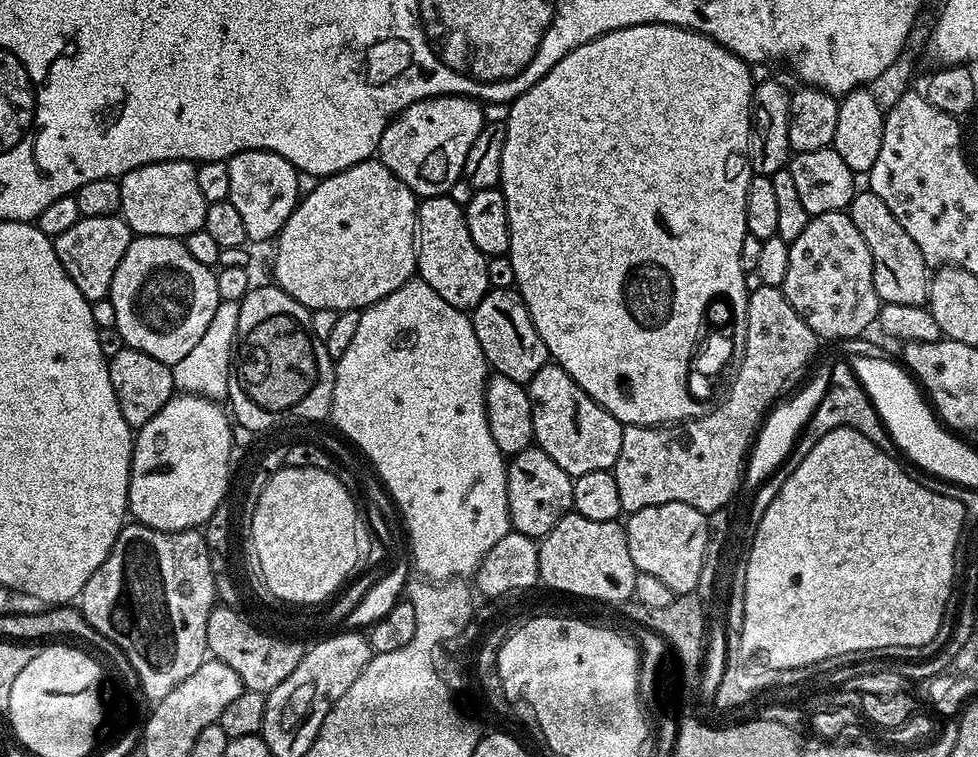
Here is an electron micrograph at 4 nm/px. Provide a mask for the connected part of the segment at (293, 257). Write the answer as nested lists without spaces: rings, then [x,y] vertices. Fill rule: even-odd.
[[[379,158],[363,160],[346,170],[342,170],[333,176],[323,177],[312,192],[301,195],[296,209],[290,214],[290,218],[282,226],[280,235],[275,237],[276,253],[272,256],[272,264],[276,267],[276,277],[274,283],[277,288],[290,294],[302,306],[310,310],[317,308],[333,308],[336,312],[354,312],[363,310],[374,302],[386,298],[386,294],[394,294],[398,286],[402,286],[406,281],[413,279],[417,275],[416,271],[416,210],[418,207],[418,197],[415,192],[411,192],[397,176],[395,176]]]

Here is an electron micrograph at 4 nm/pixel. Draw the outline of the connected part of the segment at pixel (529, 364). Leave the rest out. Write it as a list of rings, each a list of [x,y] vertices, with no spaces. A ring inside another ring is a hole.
[[[515,288],[489,290],[482,298],[482,302],[478,302],[478,306],[471,309],[470,315],[474,334],[478,334],[478,346],[482,346],[482,354],[487,358],[488,367],[495,375],[514,378],[514,382],[527,385],[528,381],[534,378],[534,374],[538,374],[538,370],[542,370],[542,366],[549,363],[550,357],[546,342],[542,342],[538,330],[534,330],[534,322],[530,318],[526,302]]]

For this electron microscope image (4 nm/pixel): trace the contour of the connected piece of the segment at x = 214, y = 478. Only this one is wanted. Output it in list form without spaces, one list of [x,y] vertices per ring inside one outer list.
[[[176,394],[146,426],[135,433],[132,446],[132,469],[128,483],[128,511],[131,519],[163,532],[181,532],[187,528],[199,529],[207,524],[215,508],[228,495],[228,467],[232,464],[233,421],[229,413],[219,408],[215,399],[205,396]]]

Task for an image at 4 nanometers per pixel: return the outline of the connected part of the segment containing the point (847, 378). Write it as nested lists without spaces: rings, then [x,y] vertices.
[[[836,362],[832,364],[828,389],[822,400],[818,402],[817,408],[820,412],[814,410],[808,424],[800,430],[800,435],[796,439],[792,452],[778,466],[776,472],[772,476],[765,478],[763,484],[755,489],[751,501],[756,504],[756,512],[764,512],[766,506],[770,506],[770,502],[774,502],[774,494],[778,494],[782,482],[786,482],[786,478],[790,474],[794,474],[794,470],[798,470],[798,466],[802,466],[802,458],[806,458],[806,454],[810,454],[812,447],[826,434],[830,434],[830,430],[853,428],[862,434],[868,432],[866,438],[870,438],[870,442],[874,442],[874,446],[878,446],[883,452],[890,452],[893,449],[894,442],[888,432],[888,427],[884,425],[884,419],[880,417],[878,410],[872,405],[872,399],[868,397],[867,390],[860,385],[860,379],[852,372],[851,363],[838,364]]]

